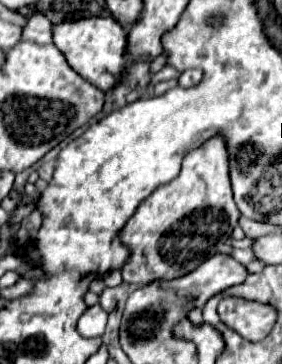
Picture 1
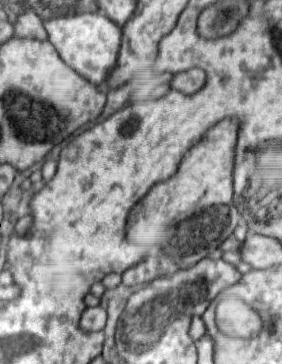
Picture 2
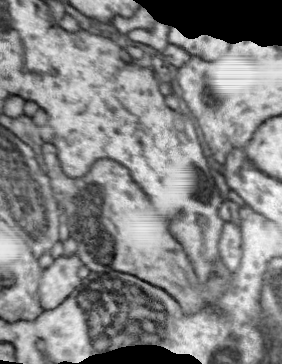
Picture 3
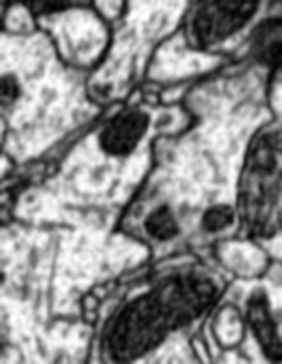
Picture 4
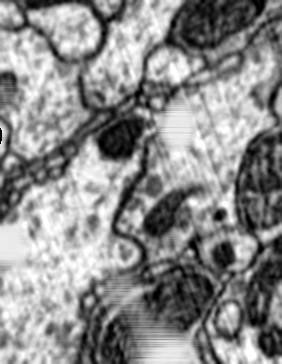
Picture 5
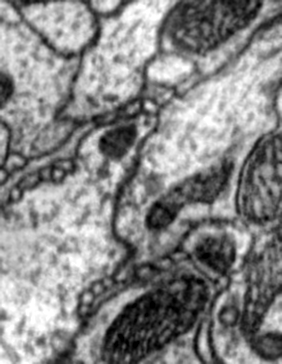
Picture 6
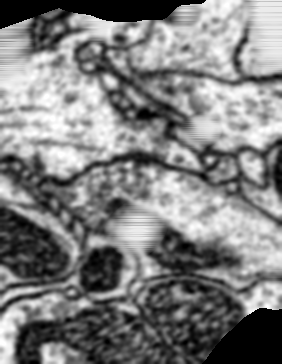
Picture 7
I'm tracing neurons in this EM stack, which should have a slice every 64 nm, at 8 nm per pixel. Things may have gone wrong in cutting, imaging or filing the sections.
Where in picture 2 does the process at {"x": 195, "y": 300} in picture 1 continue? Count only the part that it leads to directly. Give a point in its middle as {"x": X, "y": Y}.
{"x": 153, "y": 331}

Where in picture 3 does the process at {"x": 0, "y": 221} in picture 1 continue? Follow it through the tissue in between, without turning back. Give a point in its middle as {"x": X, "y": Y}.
{"x": 156, "y": 40}

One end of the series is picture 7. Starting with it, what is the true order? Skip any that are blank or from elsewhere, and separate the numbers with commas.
7, 6, 5, 4, 3, 2, 1

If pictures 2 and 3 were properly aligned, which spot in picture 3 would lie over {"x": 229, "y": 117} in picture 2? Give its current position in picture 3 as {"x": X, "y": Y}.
{"x": 191, "y": 283}

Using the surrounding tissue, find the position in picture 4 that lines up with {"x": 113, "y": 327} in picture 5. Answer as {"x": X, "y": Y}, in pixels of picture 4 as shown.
{"x": 112, "y": 327}

